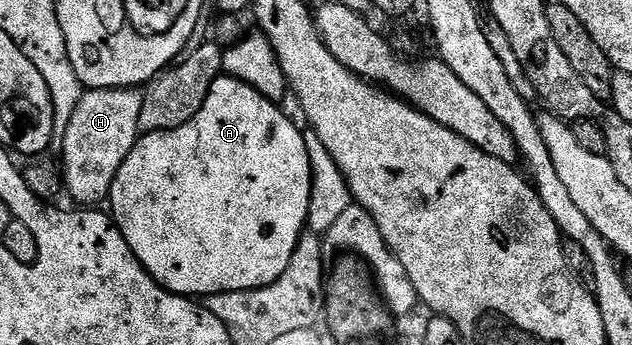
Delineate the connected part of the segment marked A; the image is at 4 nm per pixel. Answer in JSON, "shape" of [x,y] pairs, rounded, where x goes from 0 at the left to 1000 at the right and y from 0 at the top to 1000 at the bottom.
{"shape":[[[356,217],[345,223],[335,241],[335,252],[329,264],[329,287],[323,287],[323,310],[316,310],[316,322],[297,357],[291,357],[277,374],[261,374],[252,386],[228,386],[220,394],[214,420],[203,443],[203,455],[196,461],[188,501],[184,504],[179,536],[177,580],[180,577],[180,606],[177,603],[177,638],[187,655],[187,667],[196,681],[196,693],[203,704],[203,716],[209,716],[209,739],[215,739],[215,751],[237,791],[239,803],[250,817],[256,835],[264,838],[267,849],[280,849],[283,861],[297,861],[302,867],[321,867],[329,858],[342,855],[348,846],[386,846],[394,838],[416,835],[427,826],[432,814],[443,809],[456,777],[464,733],[470,722],[481,667],[486,661],[484,626],[487,623],[487,588],[491,586],[491,464],[487,461],[487,426],[484,423],[486,400],[478,397],[478,386],[445,328],[441,307],[435,296],[427,293],[418,275],[411,275],[399,252],[392,252],[386,241],[380,241],[370,223]]]}

